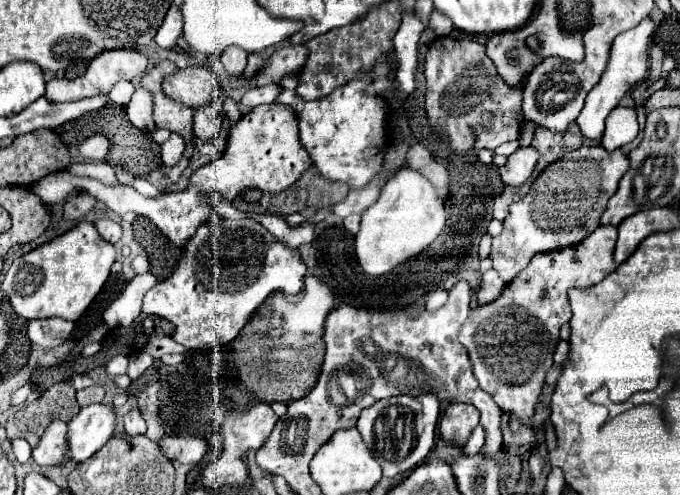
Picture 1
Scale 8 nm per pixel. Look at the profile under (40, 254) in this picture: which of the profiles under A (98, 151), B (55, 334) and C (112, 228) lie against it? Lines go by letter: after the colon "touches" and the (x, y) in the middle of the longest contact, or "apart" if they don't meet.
A: apart
B: touches (53, 316)
C: touches (101, 236)

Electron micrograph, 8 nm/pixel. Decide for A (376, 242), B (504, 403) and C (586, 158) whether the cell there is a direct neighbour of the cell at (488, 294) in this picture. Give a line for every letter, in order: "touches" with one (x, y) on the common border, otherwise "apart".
A: apart
B: touches (495, 299)
C: touches (499, 275)

